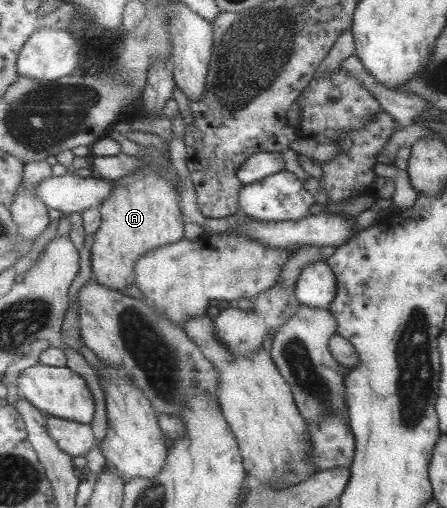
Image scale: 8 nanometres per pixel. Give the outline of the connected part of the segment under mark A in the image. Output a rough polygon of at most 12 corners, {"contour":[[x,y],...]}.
{"contour":[[169,151],[117,181],[101,206],[93,276],[138,286],[138,261],[185,238]]}

